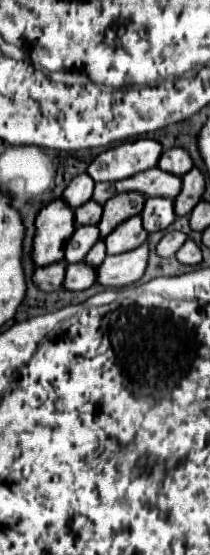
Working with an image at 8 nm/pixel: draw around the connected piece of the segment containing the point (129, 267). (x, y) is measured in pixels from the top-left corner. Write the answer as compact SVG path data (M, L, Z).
M140 245L122 255L108 255L96 269L96 283L104 287L126 287L136 283L148 263L148 245Z

